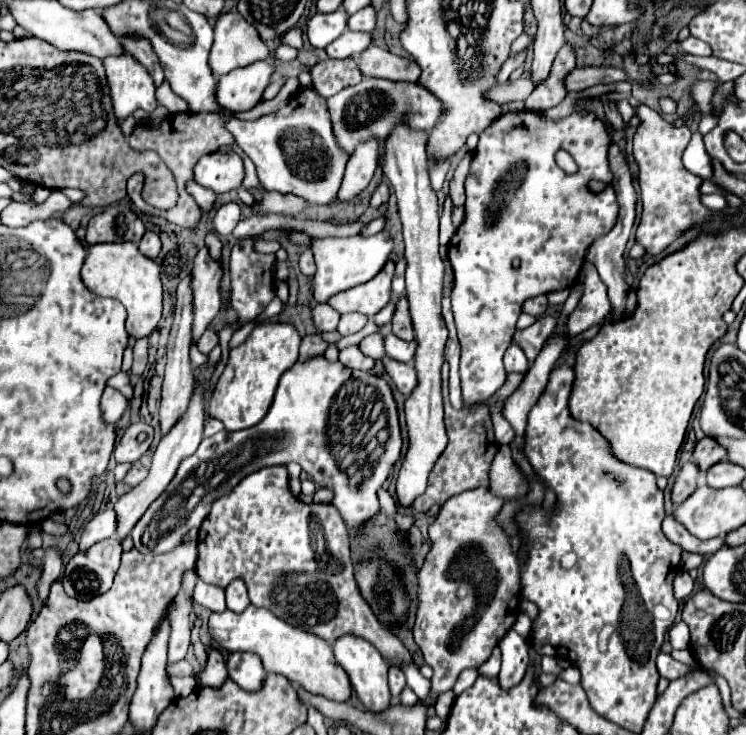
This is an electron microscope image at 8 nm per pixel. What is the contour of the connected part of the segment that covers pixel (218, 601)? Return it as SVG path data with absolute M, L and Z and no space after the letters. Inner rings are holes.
M196 582L196 592L192 594L194 602L212 612L224 612L226 610L225 592L220 586L212 586L206 582Z

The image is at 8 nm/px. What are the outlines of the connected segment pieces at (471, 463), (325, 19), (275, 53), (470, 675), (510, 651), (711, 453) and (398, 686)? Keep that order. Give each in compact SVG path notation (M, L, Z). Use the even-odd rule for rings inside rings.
M448 364L442 366L442 392L444 392L444 424L448 432L448 446L438 458L436 466L430 472L426 492L414 502L416 512L426 512L434 504L444 504L448 498L462 494L472 488L488 488L490 486L490 464L498 452L498 442L494 438L490 414L478 414L478 408L452 408L448 400Z
M340 8L332 14L314 14L312 18L308 18L306 24L306 36L308 42L314 48L326 48L330 42L334 42L338 38L340 32L346 30L346 20L348 14Z
M280 44L276 50L272 50L272 58L282 60L282 62L286 62L286 60L294 60L296 54L298 54L296 48L292 48L292 46L284 46L284 44Z
M464 670L462 674L460 674L460 678L458 678L458 682L454 684L454 694L456 696L460 696L464 690L468 690L474 682L476 682L476 678L478 678L478 670Z
M510 630L504 640L500 642L502 650L502 670L498 674L498 682L504 690L510 690L512 686L520 684L520 680L526 674L528 668L528 644L516 630Z
M708 436L698 440L692 452L692 462L696 462L700 472L706 472L710 466L714 466L724 458L726 458L726 450L714 438L708 438Z
M392 666L388 680L390 680L390 692L392 692L392 696L400 696L400 692L402 692L404 686L406 686L406 678L404 678L402 670L396 668L396 666Z

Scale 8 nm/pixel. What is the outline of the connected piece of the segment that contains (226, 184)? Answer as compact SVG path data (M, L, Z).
M216 150L212 154L206 154L194 166L196 184L210 188L214 194L224 194L240 188L242 178L242 158L232 150Z

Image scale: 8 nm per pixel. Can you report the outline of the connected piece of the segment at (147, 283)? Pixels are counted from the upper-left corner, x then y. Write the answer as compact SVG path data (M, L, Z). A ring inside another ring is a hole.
M120 242L120 244L92 244L88 246L88 254L82 266L82 282L84 286L106 298L114 298L124 304L128 312L126 330L132 338L148 336L162 318L162 282L160 268L154 260L140 254L138 244Z

